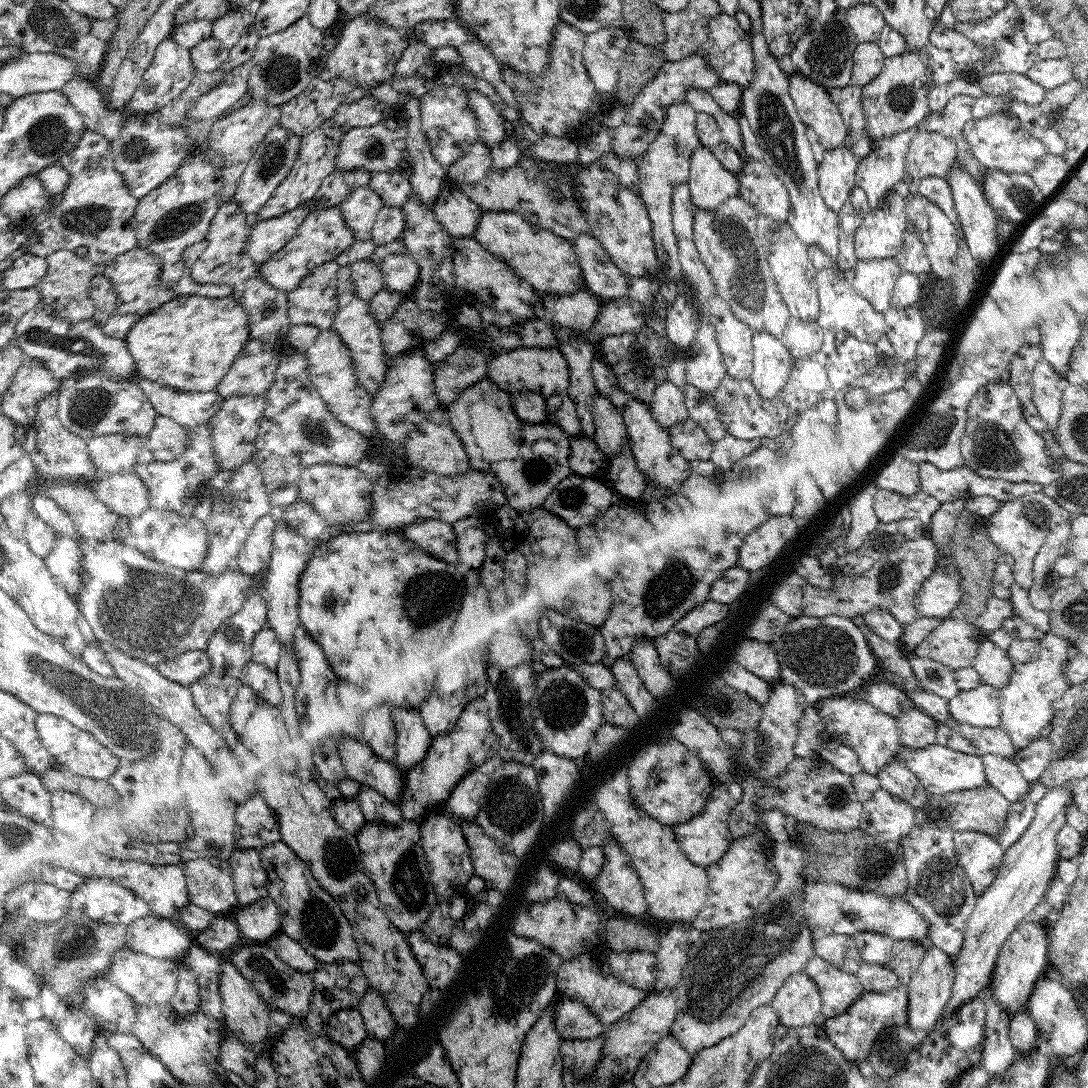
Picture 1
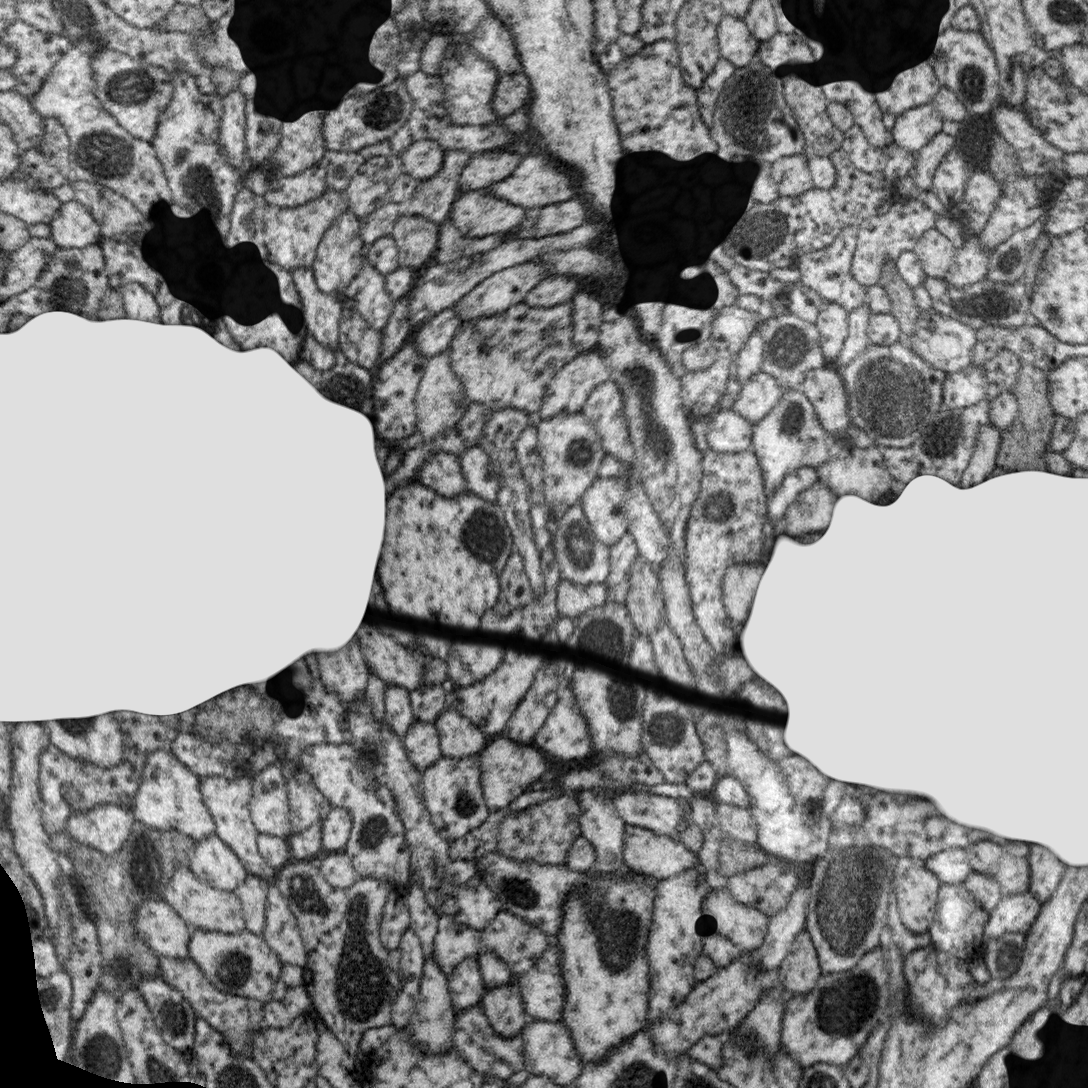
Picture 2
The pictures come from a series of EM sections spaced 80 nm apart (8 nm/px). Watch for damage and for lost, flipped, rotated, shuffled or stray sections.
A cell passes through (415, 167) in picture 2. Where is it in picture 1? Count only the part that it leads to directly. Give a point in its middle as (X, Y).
(395, 188)

